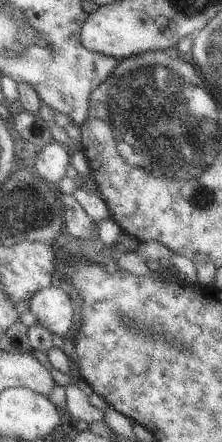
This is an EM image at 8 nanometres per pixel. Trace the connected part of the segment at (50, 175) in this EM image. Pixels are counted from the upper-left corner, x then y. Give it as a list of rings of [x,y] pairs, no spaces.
[[[52,141],[43,147],[38,147],[30,167],[45,182],[57,186],[66,175],[66,167],[71,163],[72,152],[62,144]]]

